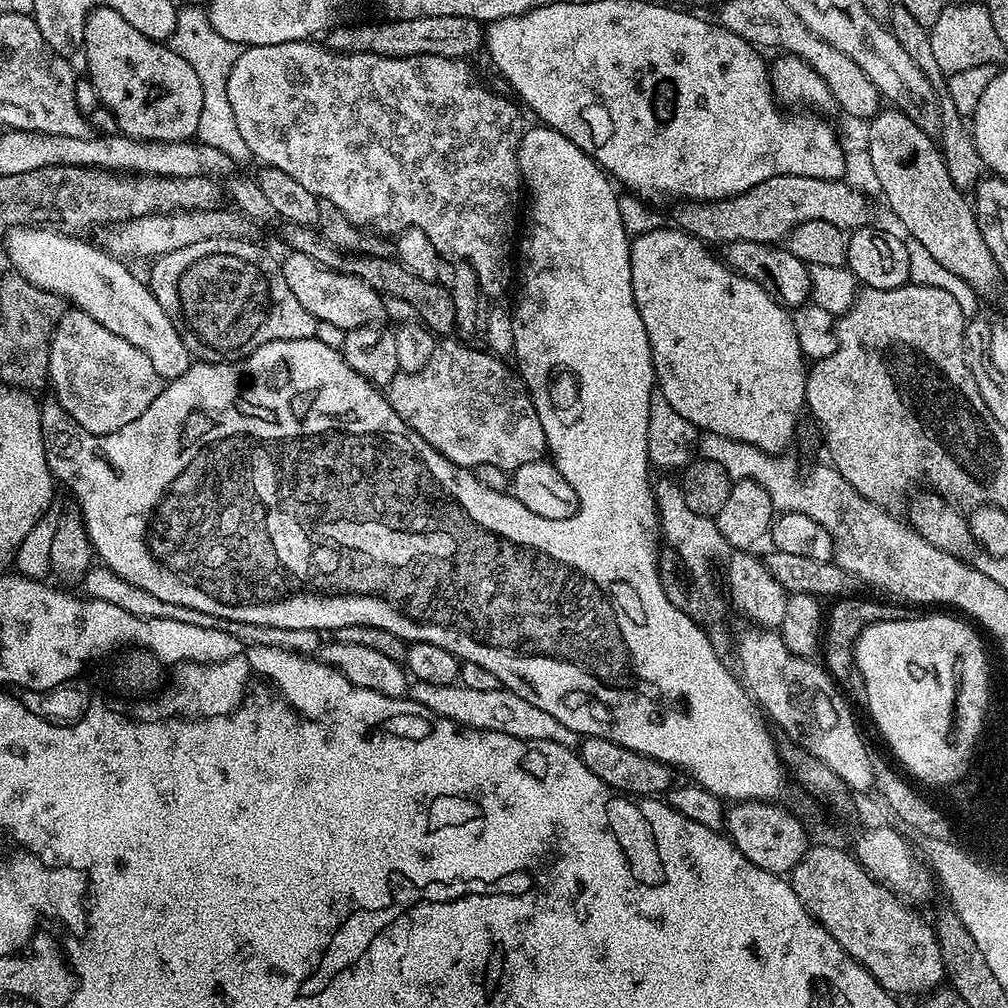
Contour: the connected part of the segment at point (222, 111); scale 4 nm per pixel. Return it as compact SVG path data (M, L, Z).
M181 7L177 11L170 47L190 63L202 84L203 104L202 113L198 118L197 141L220 150L228 155L232 162L249 159L251 152L246 142L243 141L242 134L239 133L237 122L234 119L234 110L231 109L229 95L226 94L230 71L241 54L240 46L230 42L228 38L222 37L214 30L205 9Z

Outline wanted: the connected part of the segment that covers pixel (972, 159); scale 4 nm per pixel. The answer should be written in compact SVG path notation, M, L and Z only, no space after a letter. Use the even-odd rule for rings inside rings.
M899 2L893 3L891 14L888 19L888 28L896 39L898 39L898 42L901 43L902 48L906 50L906 54L909 54L910 58L914 60L915 65L926 74L926 78L929 79L930 84L934 86L937 90L937 95L940 97L940 152L944 157L945 175L948 175L950 178L952 187L955 191L973 191L985 175L986 169L984 166L984 159L978 154L976 144L971 140L971 135L966 131L965 125L963 128L963 119L957 107L954 106L953 99L948 95L946 76L940 70L940 66L938 66L933 55L929 31L920 26L908 13L906 6L902 6Z

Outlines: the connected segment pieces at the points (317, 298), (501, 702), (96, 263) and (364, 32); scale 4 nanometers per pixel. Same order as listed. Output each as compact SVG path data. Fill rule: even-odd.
M289 251L288 257L282 260L282 271L290 294L310 310L310 314L320 322L328 322L342 329L357 328L363 324L375 324L385 319L384 296L376 292L362 278L334 270L314 262L310 254Z
M417 680L411 685L410 696L417 704L429 708L434 716L444 716L455 724L463 724L466 728L478 728L481 732L501 732L523 740L546 740L569 746L575 745L578 740L576 732L562 726L558 718L546 714L546 710L538 710L538 706L530 706L526 698L518 698L518 694L503 686L496 689L472 690L464 688L459 682L434 685L431 682Z
M48 226L14 228L6 239L10 262L24 279L42 290L58 293L69 305L90 314L90 318L102 323L111 333L126 338L146 354L162 380L180 377L189 368L192 357L182 342L177 323L162 310L151 287L136 278L125 261L103 247L87 244L84 238Z
M438 14L409 20L389 19L387 23L360 24L357 28L333 27L327 33L327 47L333 52L345 54L361 52L379 56L437 56L447 60L464 60L474 52L481 51L484 43L484 28L481 22L470 18L449 18Z

